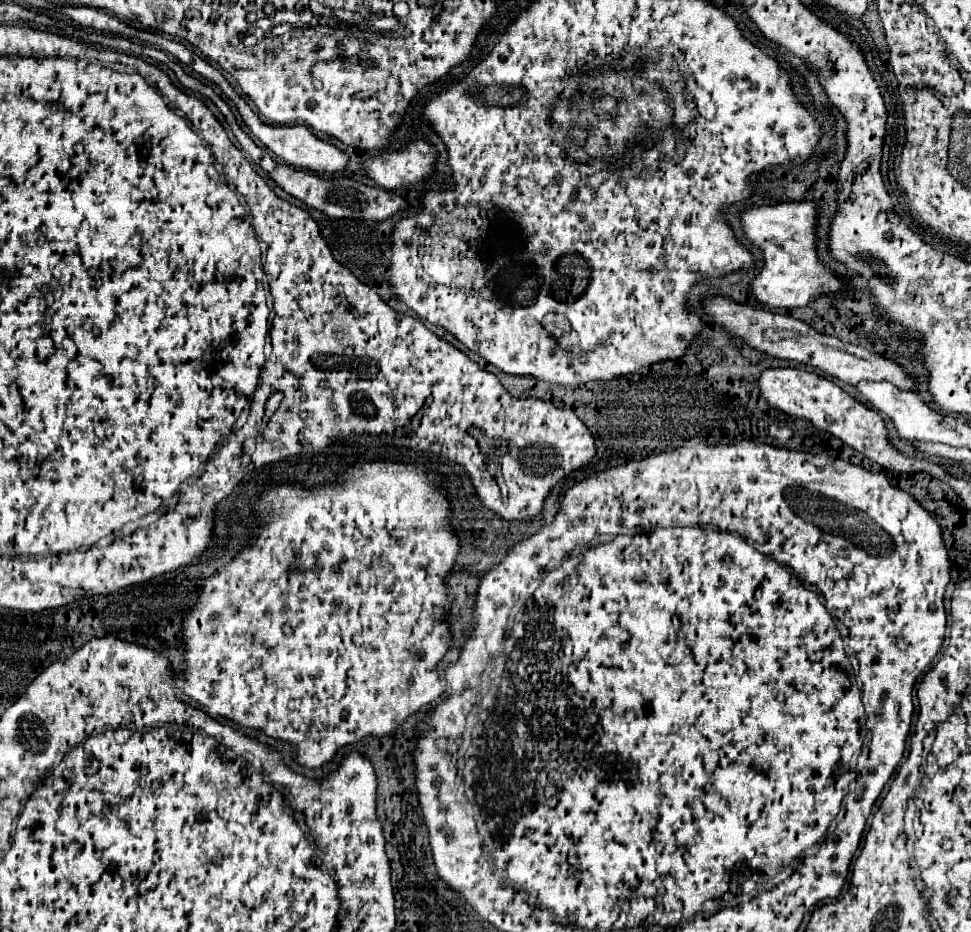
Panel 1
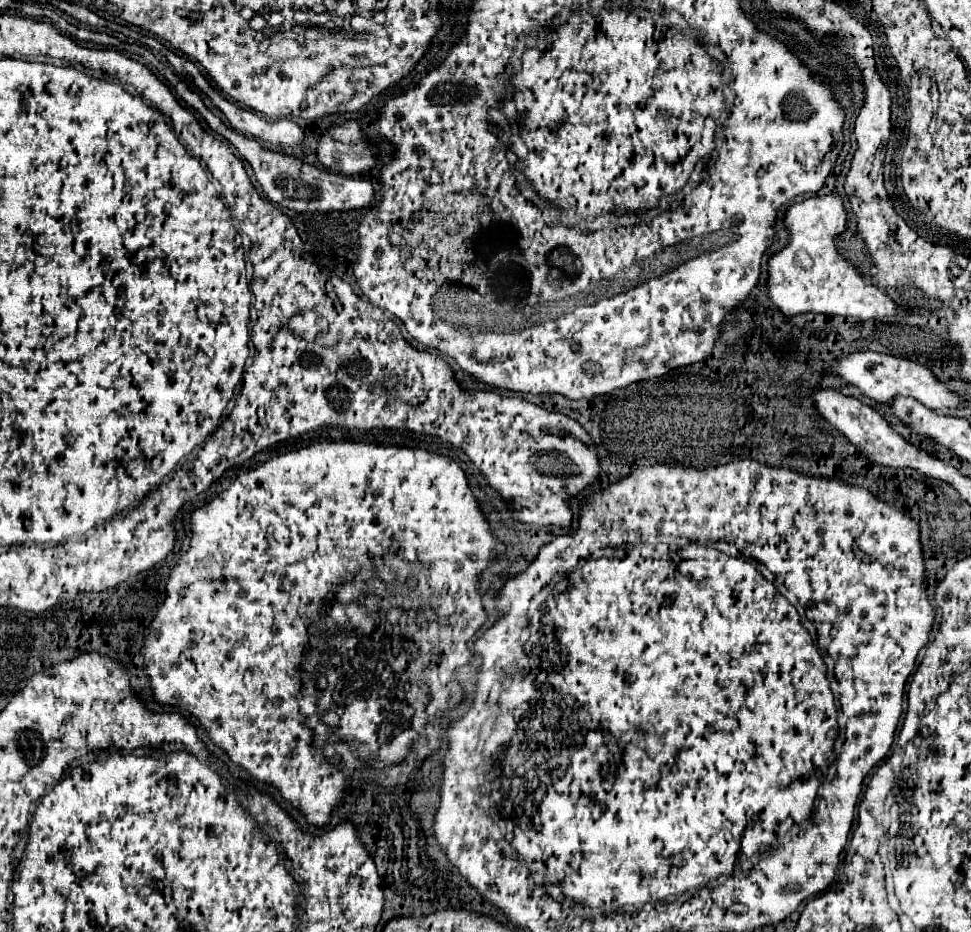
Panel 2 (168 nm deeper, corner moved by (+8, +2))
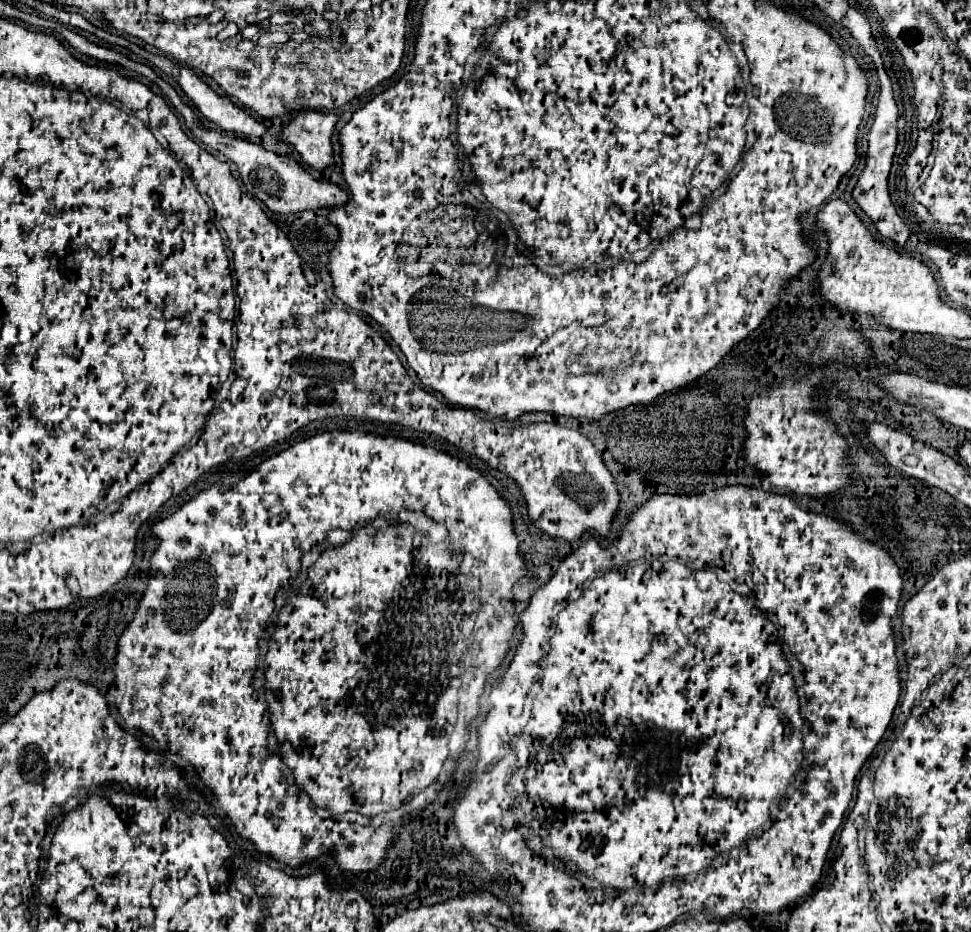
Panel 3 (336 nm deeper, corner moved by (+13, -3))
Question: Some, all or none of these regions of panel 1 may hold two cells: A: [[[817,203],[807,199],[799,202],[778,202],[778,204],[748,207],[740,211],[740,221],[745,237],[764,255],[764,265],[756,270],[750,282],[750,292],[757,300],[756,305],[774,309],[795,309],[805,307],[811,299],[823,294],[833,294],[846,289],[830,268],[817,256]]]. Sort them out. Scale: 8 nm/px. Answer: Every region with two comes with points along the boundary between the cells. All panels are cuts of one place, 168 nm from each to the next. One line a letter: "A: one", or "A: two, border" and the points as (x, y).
A: one

